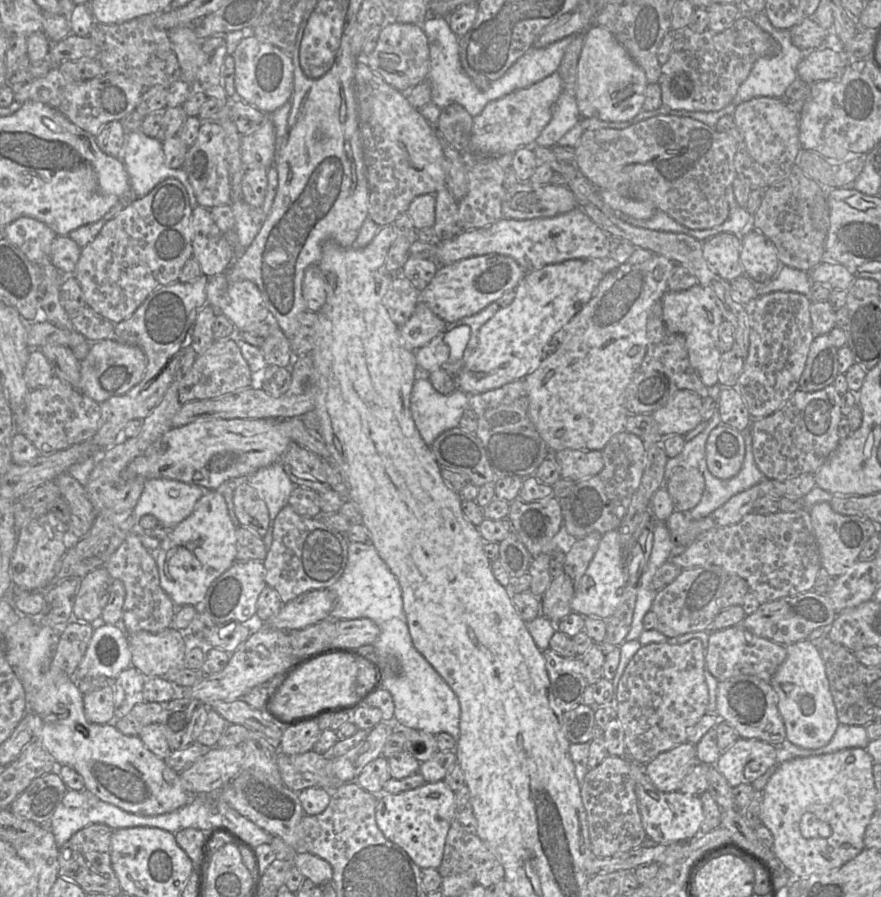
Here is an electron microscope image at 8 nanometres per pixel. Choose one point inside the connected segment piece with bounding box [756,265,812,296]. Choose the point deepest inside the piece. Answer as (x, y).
(787, 279)

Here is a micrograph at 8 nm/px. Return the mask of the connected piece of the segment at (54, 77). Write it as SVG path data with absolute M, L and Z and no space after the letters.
M58 67L45 76L14 87L14 100L42 102L63 114L80 129L96 136L111 121L121 121L133 112L146 89L117 72L109 72L85 81L67 80Z

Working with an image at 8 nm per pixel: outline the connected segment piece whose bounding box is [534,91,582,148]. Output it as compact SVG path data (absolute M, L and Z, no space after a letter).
M562 92L553 108L552 118L534 145L553 147L581 119L575 96Z

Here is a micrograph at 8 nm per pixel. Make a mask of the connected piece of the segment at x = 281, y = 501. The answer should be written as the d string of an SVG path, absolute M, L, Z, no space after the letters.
M273 463L243 478L231 481L249 484L266 503L270 521L263 541L268 551L272 545L275 519L281 509L288 505L290 494L295 488L294 483L279 463Z

